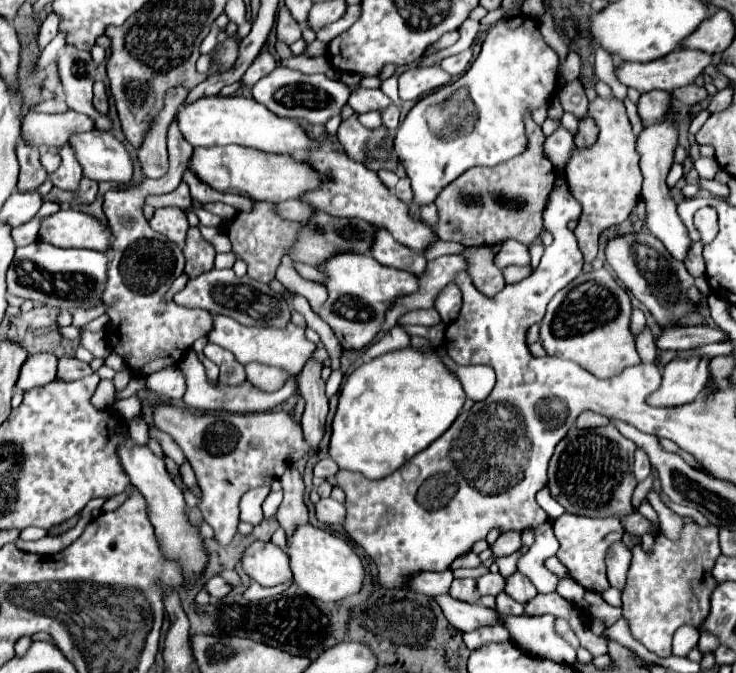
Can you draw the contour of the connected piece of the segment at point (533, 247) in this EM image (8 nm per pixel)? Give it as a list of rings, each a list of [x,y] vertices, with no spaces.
[[[545,229],[542,230],[541,235],[529,246],[529,253],[531,257],[531,267],[532,270],[535,270],[540,262],[540,259],[544,252],[543,242],[542,242],[542,236],[543,233],[545,233]]]

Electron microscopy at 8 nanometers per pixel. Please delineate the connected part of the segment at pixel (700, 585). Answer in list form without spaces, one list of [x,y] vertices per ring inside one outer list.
[[[687,523],[681,541],[657,535],[651,553],[645,553],[641,545],[635,545],[627,587],[621,596],[623,617],[629,621],[633,637],[655,655],[669,657],[673,633],[681,625],[693,625],[700,633],[699,650],[714,652],[720,642],[714,635],[704,632],[701,623],[709,615],[709,597],[717,585],[711,569],[719,555],[719,529],[715,525],[699,527],[697,523]]]

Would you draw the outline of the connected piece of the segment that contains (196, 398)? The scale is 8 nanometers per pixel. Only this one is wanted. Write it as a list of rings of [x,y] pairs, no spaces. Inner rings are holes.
[[[191,349],[191,351],[185,355],[185,359],[179,363],[179,369],[183,371],[185,383],[187,383],[187,391],[185,391],[185,395],[183,395],[185,407],[197,409],[197,411],[205,411],[205,413],[211,413],[211,411],[229,411],[229,413],[269,411],[269,409],[273,409],[273,407],[281,405],[283,401],[287,401],[287,399],[295,393],[295,389],[297,389],[297,381],[295,381],[295,379],[287,381],[287,383],[285,383],[279,391],[275,391],[275,393],[265,393],[265,391],[257,389],[255,385],[251,385],[249,381],[245,381],[245,383],[239,385],[239,387],[229,387],[229,385],[221,385],[221,383],[211,385],[211,383],[207,381],[205,367],[201,365],[201,361],[197,359],[197,355],[195,355],[193,349]]]

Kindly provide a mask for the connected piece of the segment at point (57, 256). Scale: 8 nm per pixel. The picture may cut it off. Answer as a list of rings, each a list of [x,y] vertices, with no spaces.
[[[35,241],[33,245],[19,247],[15,249],[13,263],[7,271],[7,291],[11,295],[31,299],[35,303],[43,303],[55,309],[73,309],[73,307],[91,307],[97,305],[101,299],[101,293],[107,283],[107,263],[109,257],[107,253],[101,251],[91,251],[91,249],[61,249],[51,243]]]

